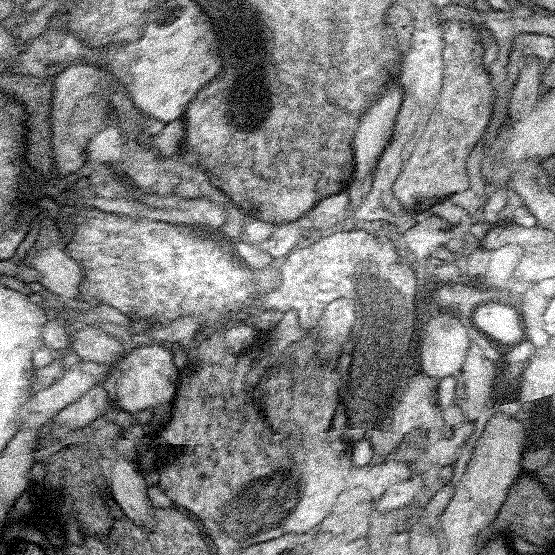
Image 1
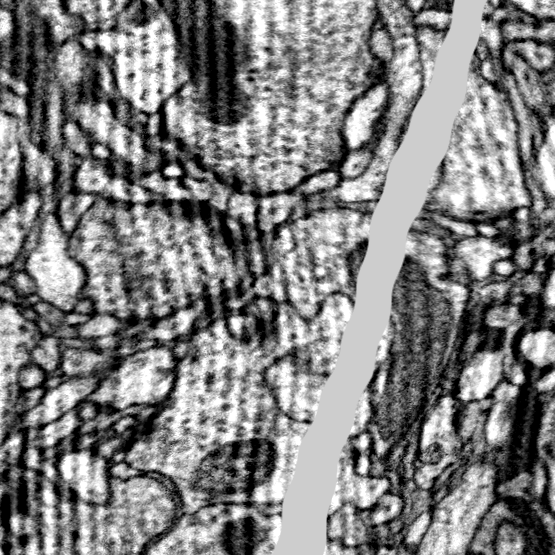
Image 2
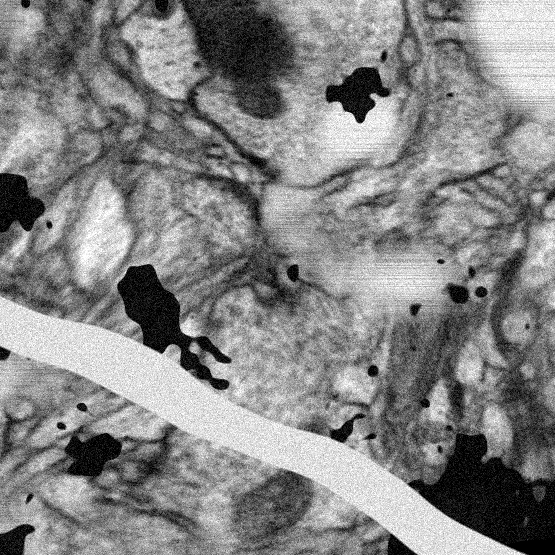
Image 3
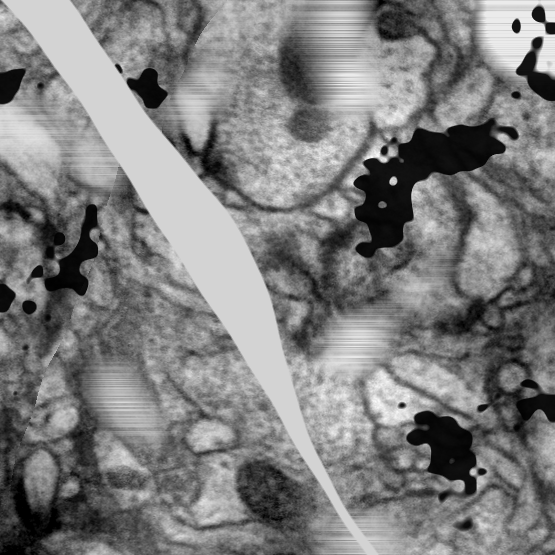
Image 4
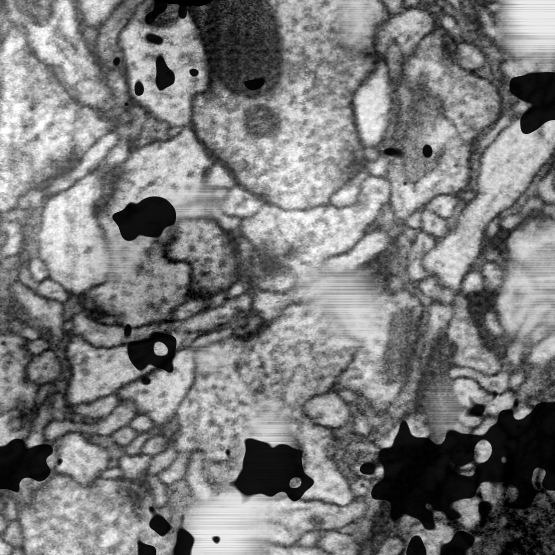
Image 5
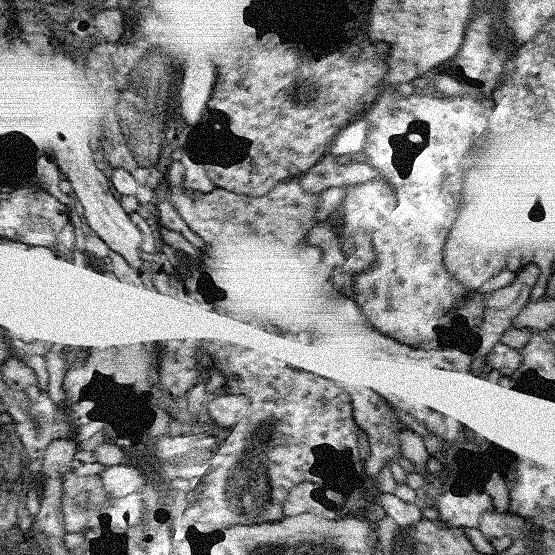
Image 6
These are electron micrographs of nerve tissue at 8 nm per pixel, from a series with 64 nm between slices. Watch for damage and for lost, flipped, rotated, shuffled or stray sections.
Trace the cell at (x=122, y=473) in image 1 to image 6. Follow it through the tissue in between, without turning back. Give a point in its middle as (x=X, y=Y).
(x=462, y=508)

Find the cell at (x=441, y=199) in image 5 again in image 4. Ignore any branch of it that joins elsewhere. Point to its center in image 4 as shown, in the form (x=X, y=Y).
(x=96, y=198)

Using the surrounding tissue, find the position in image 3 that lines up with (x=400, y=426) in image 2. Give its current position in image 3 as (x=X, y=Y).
(x=407, y=399)

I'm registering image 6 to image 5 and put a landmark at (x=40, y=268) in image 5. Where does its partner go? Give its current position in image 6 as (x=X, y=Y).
(x=509, y=259)

